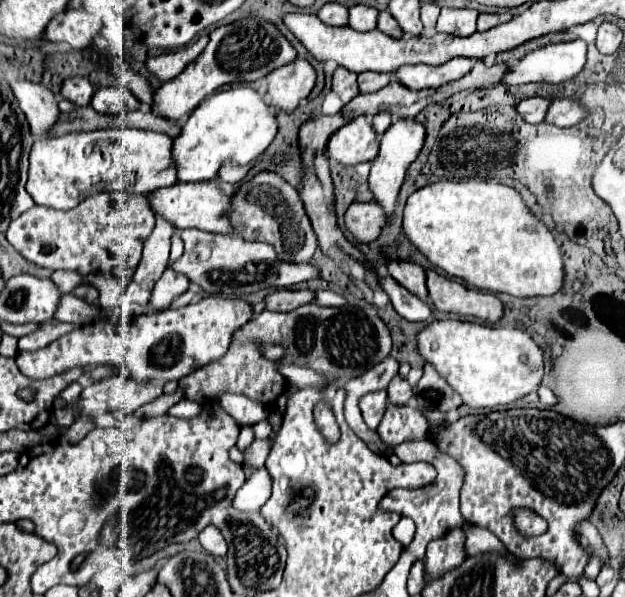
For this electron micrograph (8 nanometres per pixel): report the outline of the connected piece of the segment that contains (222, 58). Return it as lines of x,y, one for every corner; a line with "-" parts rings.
244,18
244,20
232,22
228,26
220,26
210,32
210,42
208,42
204,54
200,54
200,58
196,58
196,62
192,62
192,66
188,66
188,70
184,70
184,74
180,74
180,78
174,78
172,82
162,84
154,92
150,112
154,116
168,118
174,122
180,122
182,118
186,120
188,114
208,94
216,92
220,86
260,80
266,74
270,74
272,70
286,66
294,60
296,60
296,50
292,48
292,44
266,20

